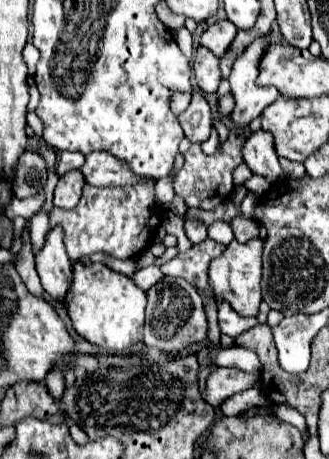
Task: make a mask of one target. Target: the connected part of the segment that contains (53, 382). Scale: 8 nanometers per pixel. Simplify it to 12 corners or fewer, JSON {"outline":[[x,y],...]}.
{"outline":[[62,371],[48,373],[46,387],[56,401],[66,389]]}

